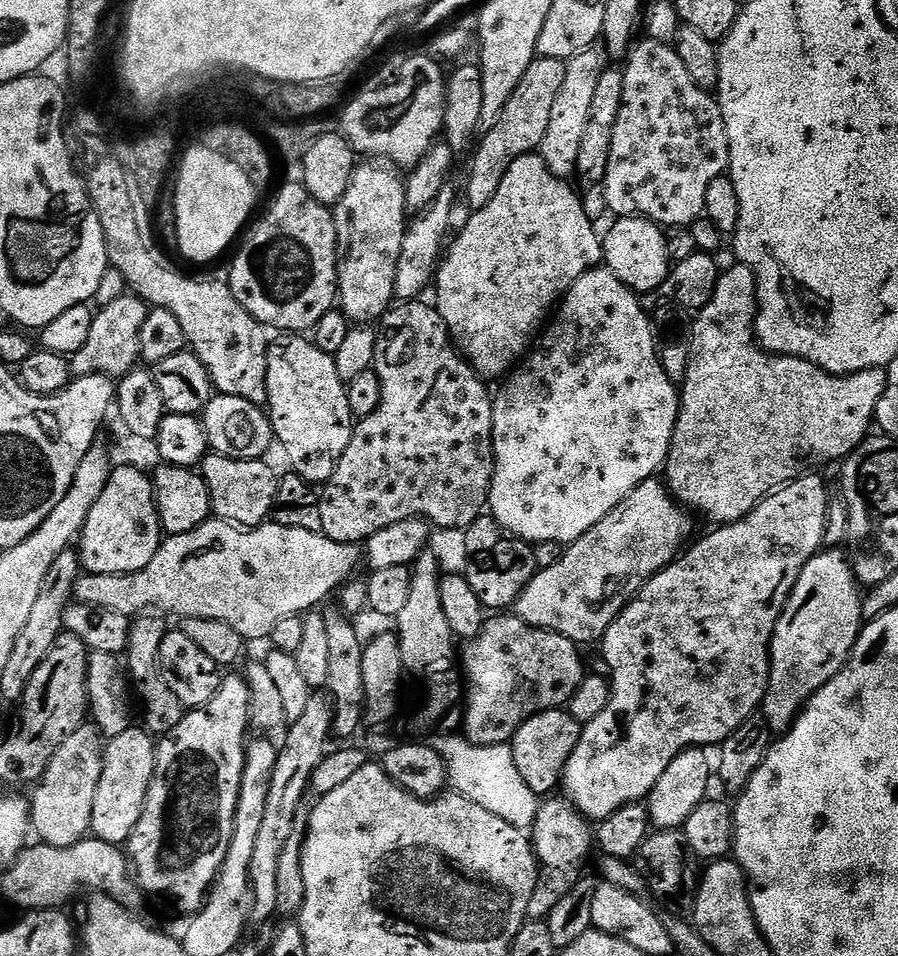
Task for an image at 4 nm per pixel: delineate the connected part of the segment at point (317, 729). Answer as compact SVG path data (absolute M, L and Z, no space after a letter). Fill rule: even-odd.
M309 695L302 714L295 717L289 728L284 744L281 743L277 751L274 774L271 776L270 791L266 798L265 813L262 814L262 823L258 829L257 841L254 842L254 853L250 860L248 877L252 890L251 919L256 922L266 921L278 910L278 856L286 839L290 838L293 829L293 820L301 809L302 796L310 786L314 770L321 764L326 755L326 740L334 721L334 710L331 701L323 695ZM326 746L326 747L325 747Z

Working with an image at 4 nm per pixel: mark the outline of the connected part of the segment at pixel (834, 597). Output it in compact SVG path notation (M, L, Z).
M821 550L802 566L798 582L794 582L788 595L786 606L774 626L770 649L770 667L768 670L768 688L764 692L762 716L767 727L784 730L800 715L813 692L817 692L842 670L848 660L852 647L860 636L860 629L865 623L864 601L861 585L856 583L852 565L845 553L840 550Z

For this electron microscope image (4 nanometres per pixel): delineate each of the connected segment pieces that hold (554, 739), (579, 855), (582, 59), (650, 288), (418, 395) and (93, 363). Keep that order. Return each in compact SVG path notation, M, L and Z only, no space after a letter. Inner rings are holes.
M549 710L537 712L524 725L513 734L510 741L512 745L512 757L518 774L522 774L522 782L538 798L547 797L557 791L561 783L564 767L574 754L574 746L578 746L582 725L574 719L567 710Z
M548 798L537 807L536 818L530 825L530 847L539 864L538 879L528 896L527 919L532 922L547 921L554 906L566 893L573 891L580 880L580 867L588 856L588 847L593 847L594 832L589 821L585 820L567 799Z
M596 51L579 52L567 61L566 79L562 82L562 90L558 90L554 110L550 110L550 126L546 126L546 134L538 149L538 155L544 159L548 169L561 178L571 177L575 173L578 146L582 146L582 134L586 131L586 122L590 118L594 89L598 87L598 78L606 67L605 53Z
M626 216L617 219L615 223L616 225L614 225L608 233L603 233L602 236L602 243L604 245L603 263L606 265L608 271L613 272L618 278L618 282L622 282L627 286L627 288L631 288L633 292L637 294L645 294L644 292L648 292L648 294L655 293L656 288L658 286L662 286L662 282L666 279L666 277L668 277L670 271L670 261L668 259L668 236L666 235L665 229L661 227L661 225L656 224L653 220L646 220L642 216Z
M404 302L399 306L393 307L391 310L384 313L382 319L378 324L378 331L376 332L376 363L374 365L374 371L378 374L378 378L380 379L381 386L381 398L380 405L378 406L378 410L374 414L370 414L366 417L366 419L359 421L353 427L352 437L350 438L350 446L346 446L346 454L342 454L342 458L338 462L338 466L334 470L334 474L330 474L330 478L325 484L319 489L318 495L320 498L320 513L322 514L322 526L320 527L320 531L324 533L324 535L329 536L331 540L334 542L338 542L339 544L355 544L357 546L363 545L368 541L374 534L378 534L382 530L386 530L390 527L391 524L397 524L398 522L402 522L403 520L414 520L421 519L427 520L429 525L435 526L437 529L442 528L461 528L463 530L470 529L472 523L475 522L476 519L479 518L480 515L485 515L487 506L488 506L488 495L490 494L490 486L492 485L492 465L494 463L492 459L492 402L493 397L488 396L488 388L489 385L485 383L481 377L476 375L475 370L472 369L472 365L468 363L467 360L464 359L463 356L460 355L455 344L452 343L452 337L448 334L448 328L444 324L444 319L440 317L439 312L436 311L435 307L431 303L424 304L425 302ZM404 328L421 328L421 332L412 332L408 336L408 332Z
M125 294L120 299L103 305L95 313L93 328L86 344L70 356L73 377L99 373L101 376L119 378L133 371L140 360L140 331L148 314L149 309L144 301L135 294Z

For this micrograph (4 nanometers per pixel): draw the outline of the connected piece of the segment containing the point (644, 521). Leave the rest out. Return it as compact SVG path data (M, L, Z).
M659 479L642 482L619 506L610 510L610 514L606 514L598 526L582 534L582 538L573 544L567 545L554 566L537 571L516 599L515 615L525 620L531 628L557 632L558 635L573 640L577 646L585 646L591 640L603 641L614 618L618 618L618 614L640 591L645 580L667 568L681 555L685 547L684 539L688 536L687 515L689 513L673 500L672 493Z

